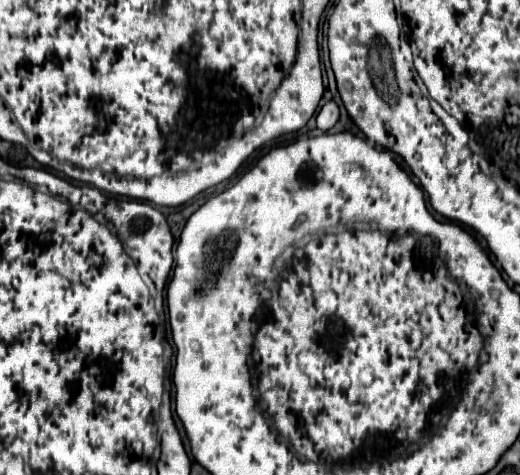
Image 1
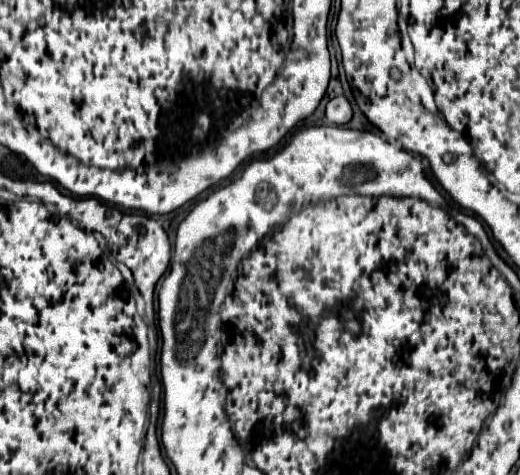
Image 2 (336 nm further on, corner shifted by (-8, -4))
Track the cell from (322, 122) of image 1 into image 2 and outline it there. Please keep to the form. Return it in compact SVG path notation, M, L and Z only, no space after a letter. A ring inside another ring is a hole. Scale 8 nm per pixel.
M336 96L336 98L332 98L328 102L328 106L326 106L326 118L332 124L346 124L346 122L350 122L352 108L350 108L350 102L346 100L346 96Z

